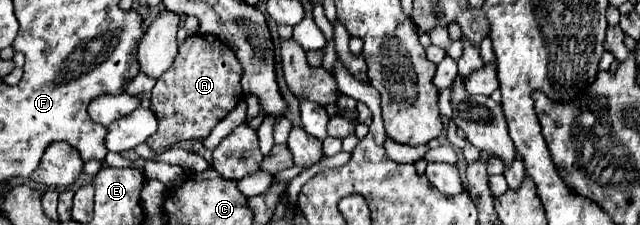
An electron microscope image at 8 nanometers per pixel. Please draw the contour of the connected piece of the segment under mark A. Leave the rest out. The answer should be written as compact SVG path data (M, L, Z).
M195 34L189 36L173 66L157 78L157 84L151 90L151 110L159 120L159 128L153 136L147 138L151 150L165 150L179 140L197 140L207 138L217 122L229 114L237 102L243 98L241 94L241 64L233 50L225 46L213 34Z

